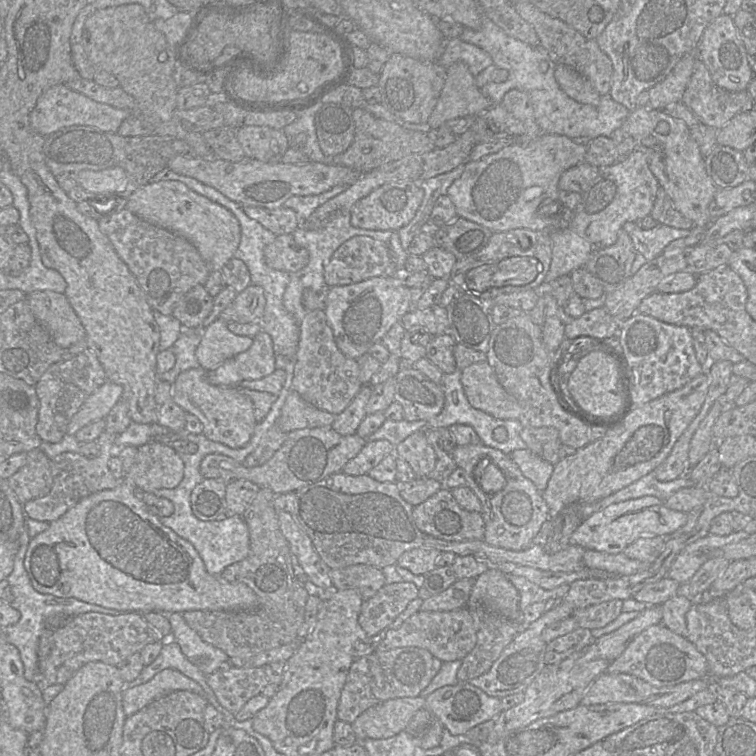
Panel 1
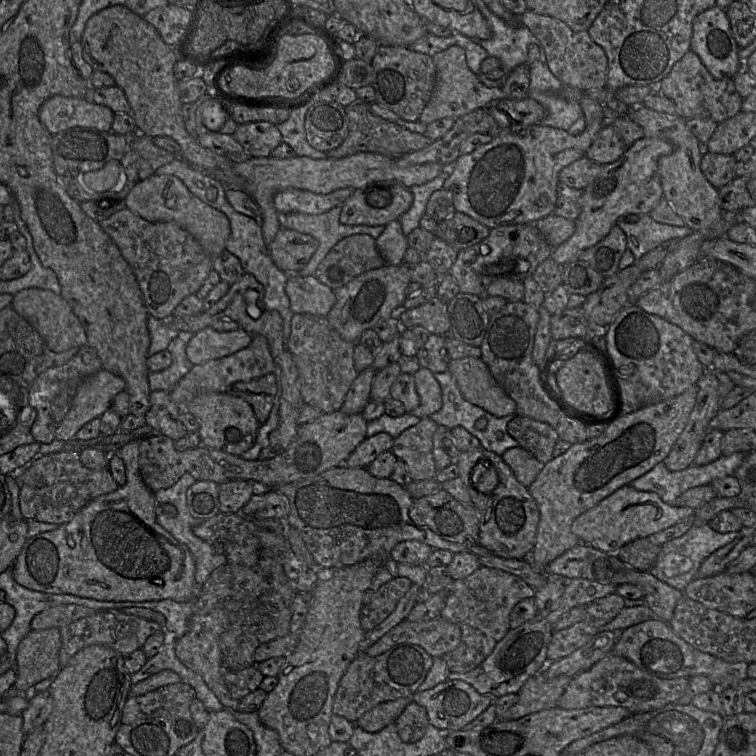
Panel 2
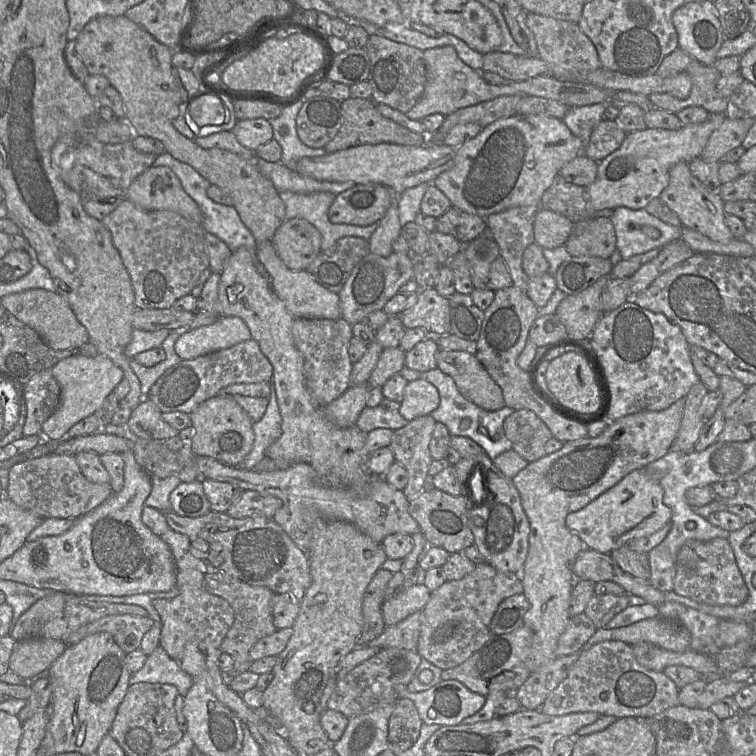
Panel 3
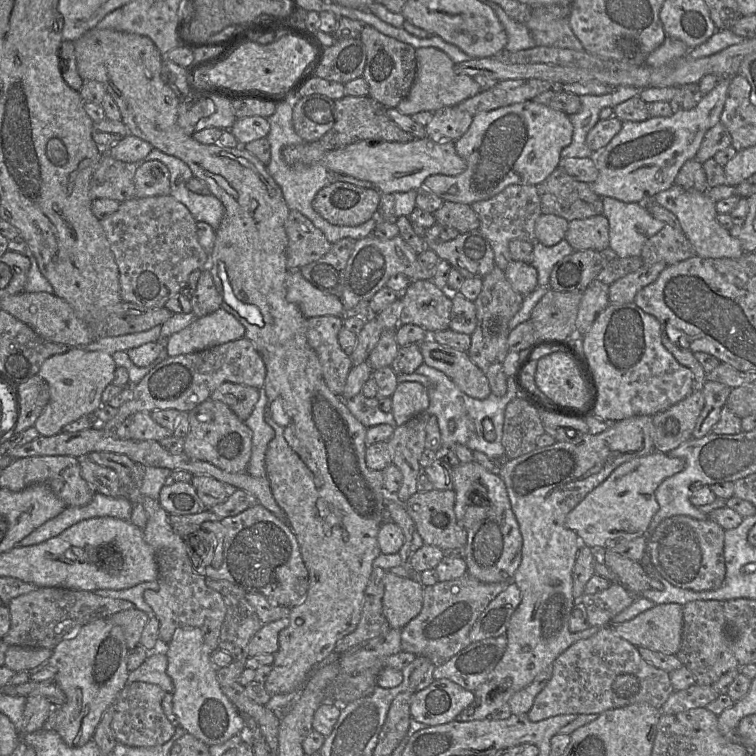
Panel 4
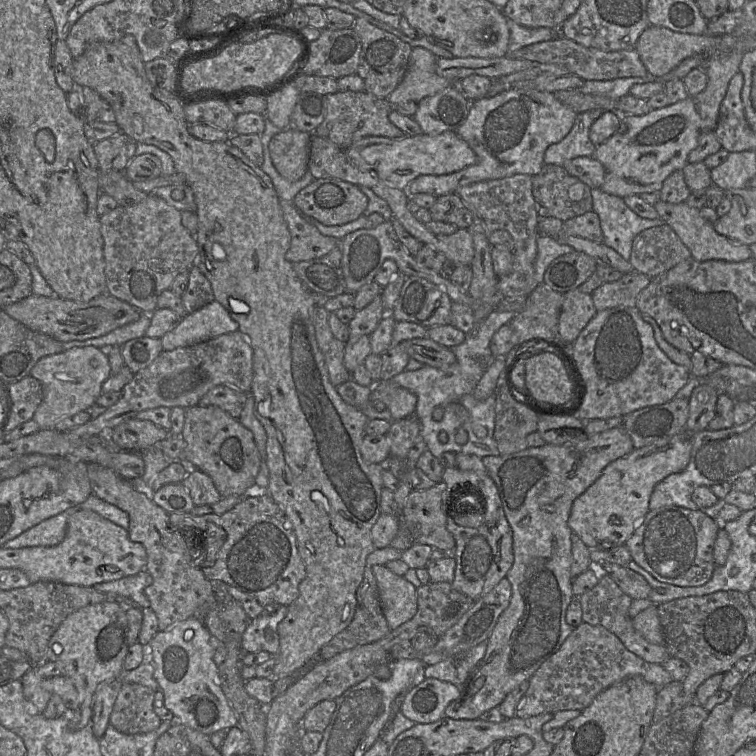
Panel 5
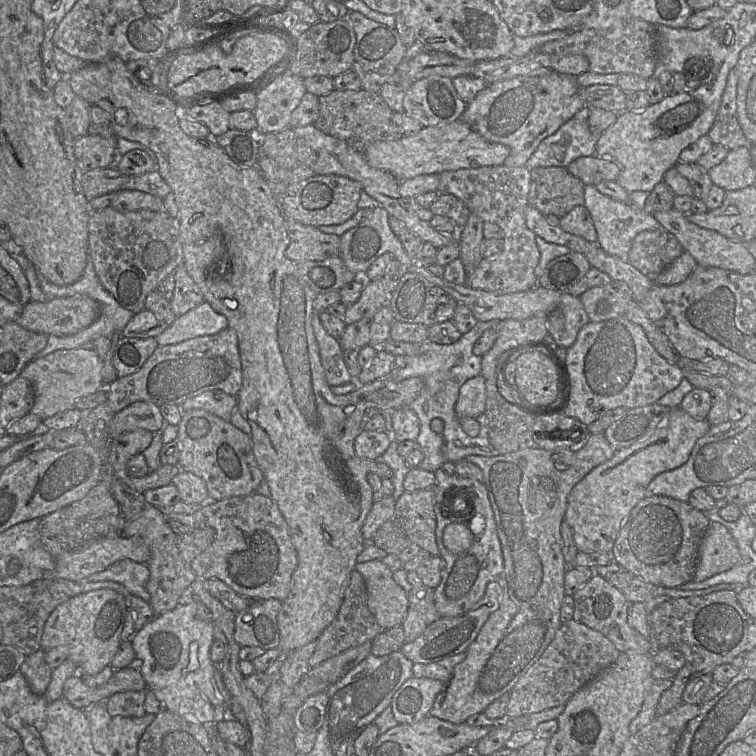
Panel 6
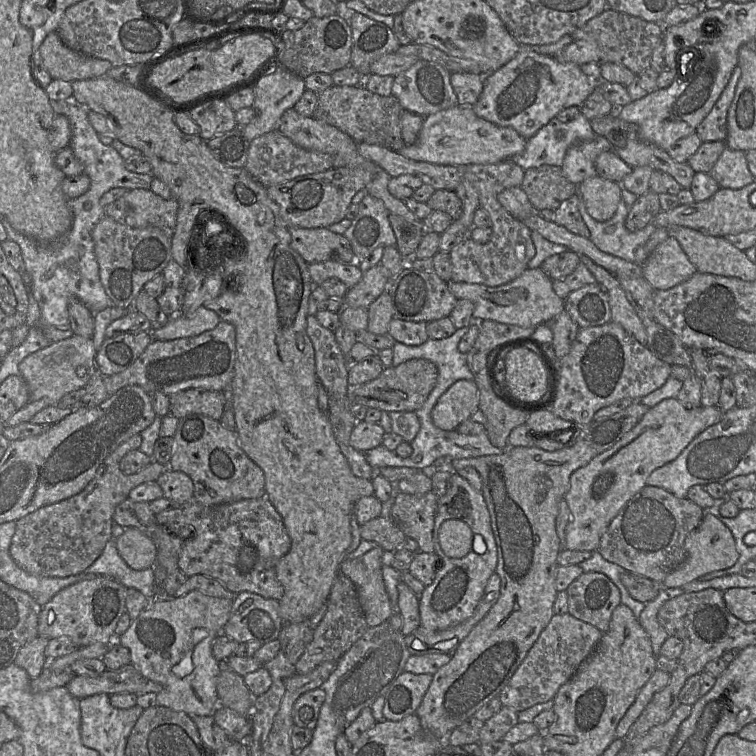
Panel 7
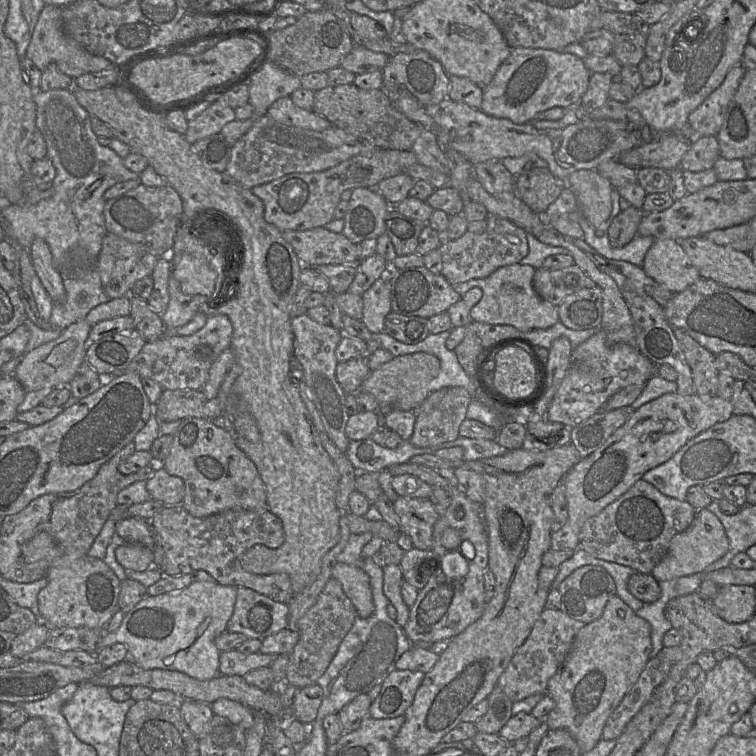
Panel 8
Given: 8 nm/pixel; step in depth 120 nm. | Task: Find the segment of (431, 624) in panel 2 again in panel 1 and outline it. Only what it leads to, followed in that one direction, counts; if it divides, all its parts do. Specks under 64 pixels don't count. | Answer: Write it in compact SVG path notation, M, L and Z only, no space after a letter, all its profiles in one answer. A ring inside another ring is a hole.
M467 607L452 611L421 611L409 617L396 630L387 631L377 646L377 651L388 651L400 647L418 647L428 650L442 662L462 660L475 647L477 641L473 619Z

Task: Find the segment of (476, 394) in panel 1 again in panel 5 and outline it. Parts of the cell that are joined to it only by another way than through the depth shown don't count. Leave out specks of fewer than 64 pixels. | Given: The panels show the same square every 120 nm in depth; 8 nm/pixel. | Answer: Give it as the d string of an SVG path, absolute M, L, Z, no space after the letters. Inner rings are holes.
M428 336L394 344L399 344L410 358L435 368L448 368L456 360L450 347L438 344Z

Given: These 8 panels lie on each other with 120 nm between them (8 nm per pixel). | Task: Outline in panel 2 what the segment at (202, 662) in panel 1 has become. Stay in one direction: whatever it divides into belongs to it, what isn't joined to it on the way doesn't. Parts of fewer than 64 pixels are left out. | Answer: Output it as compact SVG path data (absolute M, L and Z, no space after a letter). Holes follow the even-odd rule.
M171 599L158 601L138 601L135 607L147 608L164 615L166 622L163 630L170 638L179 639L189 629L189 623L193 616L194 600L188 602L176 602Z

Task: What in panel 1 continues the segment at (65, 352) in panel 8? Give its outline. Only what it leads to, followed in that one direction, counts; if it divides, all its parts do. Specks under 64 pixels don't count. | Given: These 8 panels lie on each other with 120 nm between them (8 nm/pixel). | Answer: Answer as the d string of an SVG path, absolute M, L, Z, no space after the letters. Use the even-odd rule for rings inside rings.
M106 381L83 402L69 422L66 434L75 435L83 427L105 419L113 406L122 399L122 392L121 385Z

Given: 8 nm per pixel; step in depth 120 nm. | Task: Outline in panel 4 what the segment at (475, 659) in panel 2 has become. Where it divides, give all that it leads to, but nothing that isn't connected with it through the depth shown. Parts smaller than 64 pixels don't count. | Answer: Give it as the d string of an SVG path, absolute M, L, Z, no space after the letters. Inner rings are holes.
M469 574L437 582L423 588L420 613L401 629L401 649L431 660L439 666L471 644L469 632L488 604L505 588L508 582L484 583Z

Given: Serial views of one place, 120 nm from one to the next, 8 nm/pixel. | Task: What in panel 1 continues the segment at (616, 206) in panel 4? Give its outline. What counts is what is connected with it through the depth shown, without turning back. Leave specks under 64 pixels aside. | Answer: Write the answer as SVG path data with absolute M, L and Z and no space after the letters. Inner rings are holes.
M627 222L622 229L631 237L637 253L642 254L648 261L662 254L664 248L673 240L690 234L690 230L673 228L664 224L644 230L634 222Z

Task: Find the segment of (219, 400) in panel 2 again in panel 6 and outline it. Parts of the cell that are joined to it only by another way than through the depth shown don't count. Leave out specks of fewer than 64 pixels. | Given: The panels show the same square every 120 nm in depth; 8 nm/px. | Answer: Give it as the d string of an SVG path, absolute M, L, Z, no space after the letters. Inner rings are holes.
M205 410L183 412L175 440L179 447L180 470L191 472L205 482L209 501L254 493L264 478L252 451L251 437Z

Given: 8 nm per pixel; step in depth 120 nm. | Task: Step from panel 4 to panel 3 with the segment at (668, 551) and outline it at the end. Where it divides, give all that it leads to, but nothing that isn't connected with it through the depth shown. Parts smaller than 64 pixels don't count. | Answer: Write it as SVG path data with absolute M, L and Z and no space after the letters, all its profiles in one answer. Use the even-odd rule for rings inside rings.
M725 538L687 541L676 556L673 590L678 595L713 606L738 606L747 600L749 594L733 550Z

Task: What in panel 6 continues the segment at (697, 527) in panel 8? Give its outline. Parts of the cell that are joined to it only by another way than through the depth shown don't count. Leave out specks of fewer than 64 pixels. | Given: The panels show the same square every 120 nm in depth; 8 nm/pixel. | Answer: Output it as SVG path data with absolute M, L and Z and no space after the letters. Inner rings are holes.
M710 522L699 545L698 565L692 581L703 581L741 563L740 551L729 530L721 523Z

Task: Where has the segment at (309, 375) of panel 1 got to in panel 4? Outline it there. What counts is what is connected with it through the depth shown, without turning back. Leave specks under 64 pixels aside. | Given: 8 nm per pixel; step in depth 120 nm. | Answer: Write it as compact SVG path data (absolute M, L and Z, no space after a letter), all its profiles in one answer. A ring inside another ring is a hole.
M332 315L307 319L306 338L315 351L327 387L335 395L344 391L346 379L351 369L350 355L346 354L338 342L338 333L343 327L343 318Z

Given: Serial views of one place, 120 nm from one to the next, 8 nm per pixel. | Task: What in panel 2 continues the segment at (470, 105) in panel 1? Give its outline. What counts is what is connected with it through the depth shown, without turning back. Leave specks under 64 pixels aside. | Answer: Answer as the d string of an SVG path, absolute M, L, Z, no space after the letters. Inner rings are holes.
M450 46L432 56L436 70L436 80L432 96L425 105L419 121L429 124L441 118L458 118L479 108L487 108L498 100L504 99L502 88L490 88L482 84L466 62L465 51L460 46Z

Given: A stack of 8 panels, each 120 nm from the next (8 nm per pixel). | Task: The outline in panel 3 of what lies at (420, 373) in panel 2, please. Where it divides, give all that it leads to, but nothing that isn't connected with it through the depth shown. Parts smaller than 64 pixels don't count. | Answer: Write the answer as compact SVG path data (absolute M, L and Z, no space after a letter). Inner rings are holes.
M419 378L407 383L398 412L409 422L417 417L430 415L440 403L437 388Z

